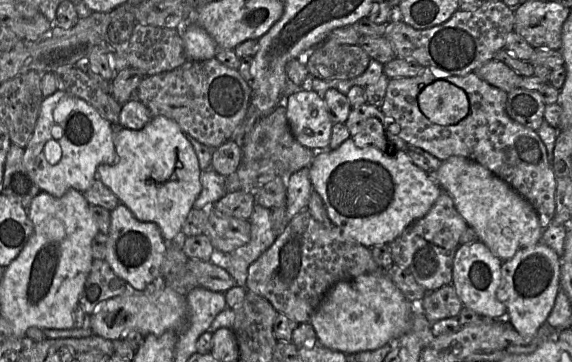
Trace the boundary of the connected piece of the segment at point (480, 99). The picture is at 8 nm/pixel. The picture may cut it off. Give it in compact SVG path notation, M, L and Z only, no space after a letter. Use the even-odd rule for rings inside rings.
M423 67L417 76L389 79L379 108L385 116L388 131L407 144L429 152L442 162L460 156L487 168L532 206L544 229L555 214L556 184L553 169L546 147L537 132L517 123L507 114L507 96L507 92L490 85L475 72L450 75L436 67ZM437 80L444 80L463 89L468 96L469 114L455 125L435 124L419 108L419 93Z

